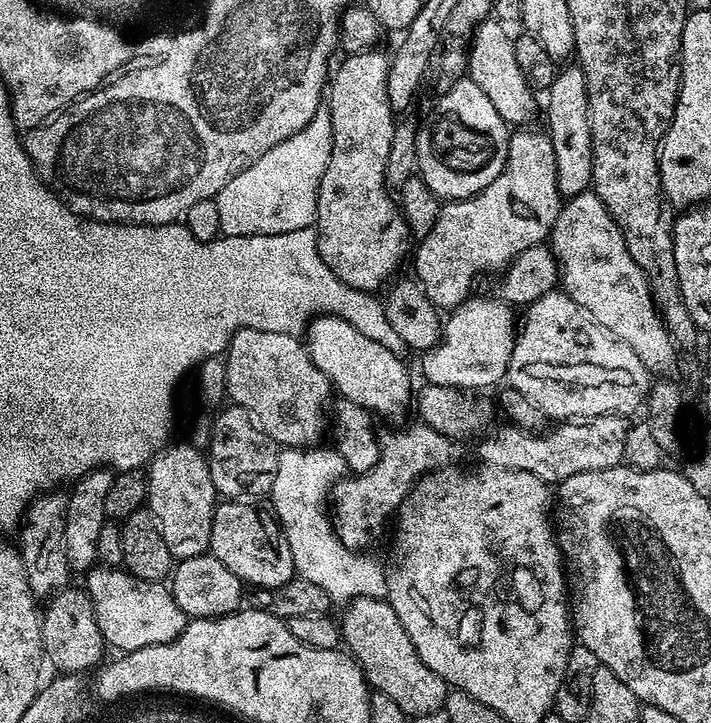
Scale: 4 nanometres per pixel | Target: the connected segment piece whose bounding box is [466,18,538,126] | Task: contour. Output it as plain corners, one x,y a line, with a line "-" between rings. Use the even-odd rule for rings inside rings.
495,18
484,20
475,32
472,34
472,49
468,52
468,71
467,79
473,80
482,90
482,94
486,94
486,98
490,98
494,110
498,110
498,114
503,118
504,123
509,126
528,126
532,120
532,115
537,115
538,104
536,108
537,93
526,82
526,78
522,78
522,69
518,66
518,61
514,58
514,39
508,36
509,29
501,24

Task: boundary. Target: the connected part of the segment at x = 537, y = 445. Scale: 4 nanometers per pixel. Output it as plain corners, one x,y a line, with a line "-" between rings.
593,416
583,422
557,423
543,434
533,434
515,426
507,427
498,429
493,436
481,442
479,459
499,468
526,470
549,485
556,486
574,474
621,467
630,424
622,416

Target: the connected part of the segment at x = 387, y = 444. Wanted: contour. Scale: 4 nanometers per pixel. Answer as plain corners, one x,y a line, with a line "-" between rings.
414,422
409,428
381,431
379,437
380,457
374,470
363,474
345,475
330,493
336,537
347,548
353,550
367,549
364,547
371,542
372,532
378,531
387,520
389,523
395,517
404,497
421,476
451,461
448,459
452,456
453,441
442,433
436,432
428,424

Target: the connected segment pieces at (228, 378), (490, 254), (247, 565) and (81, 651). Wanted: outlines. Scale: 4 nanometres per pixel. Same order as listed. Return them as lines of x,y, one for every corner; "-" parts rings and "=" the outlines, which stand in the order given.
243,328
232,336
224,366
226,396
232,399
229,401
241,408
273,444
289,448
312,446
323,432
325,435
334,389
297,337
=
516,130
511,133
508,142
508,163
505,164
502,174
498,174
498,178
494,178
494,182
490,182
486,190
470,198
447,201
438,214
438,222
434,222
434,230
430,230
430,234
426,234
426,238
415,245
415,279
424,289
424,296
430,298
437,310
457,308
468,299
473,291
472,283
479,276
488,276
491,272
503,273
512,260
518,258
518,254
530,250
530,246
545,243
551,237
552,227
556,224
562,207
554,166
554,146
547,131
528,131
532,130
=
228,498
217,503
208,546
211,555
216,556
218,562
226,566
226,570
234,570
234,574
238,574
238,578
252,588
271,590
290,582
296,576
294,554
290,554
290,542
286,542
286,534
280,529
280,522
267,503
249,502
244,498
=
69,586
55,593
47,604
41,617
41,628
45,659
49,665
53,665
59,673
69,675
82,674
94,665
97,667
103,661
102,654
106,652
106,645
87,591

